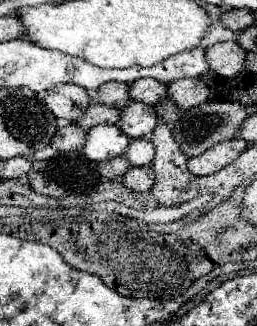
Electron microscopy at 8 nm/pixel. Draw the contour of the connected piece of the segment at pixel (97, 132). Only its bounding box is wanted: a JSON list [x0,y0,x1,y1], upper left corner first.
[84,124,130,160]

